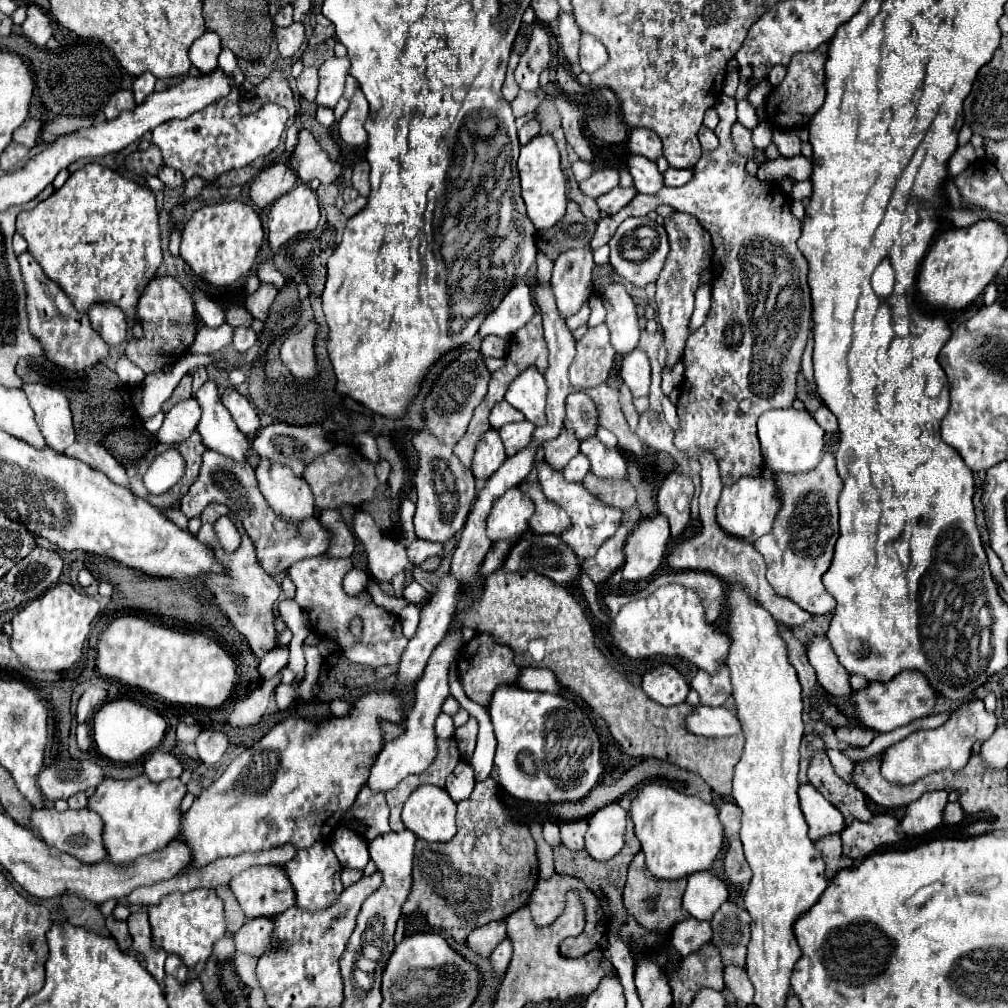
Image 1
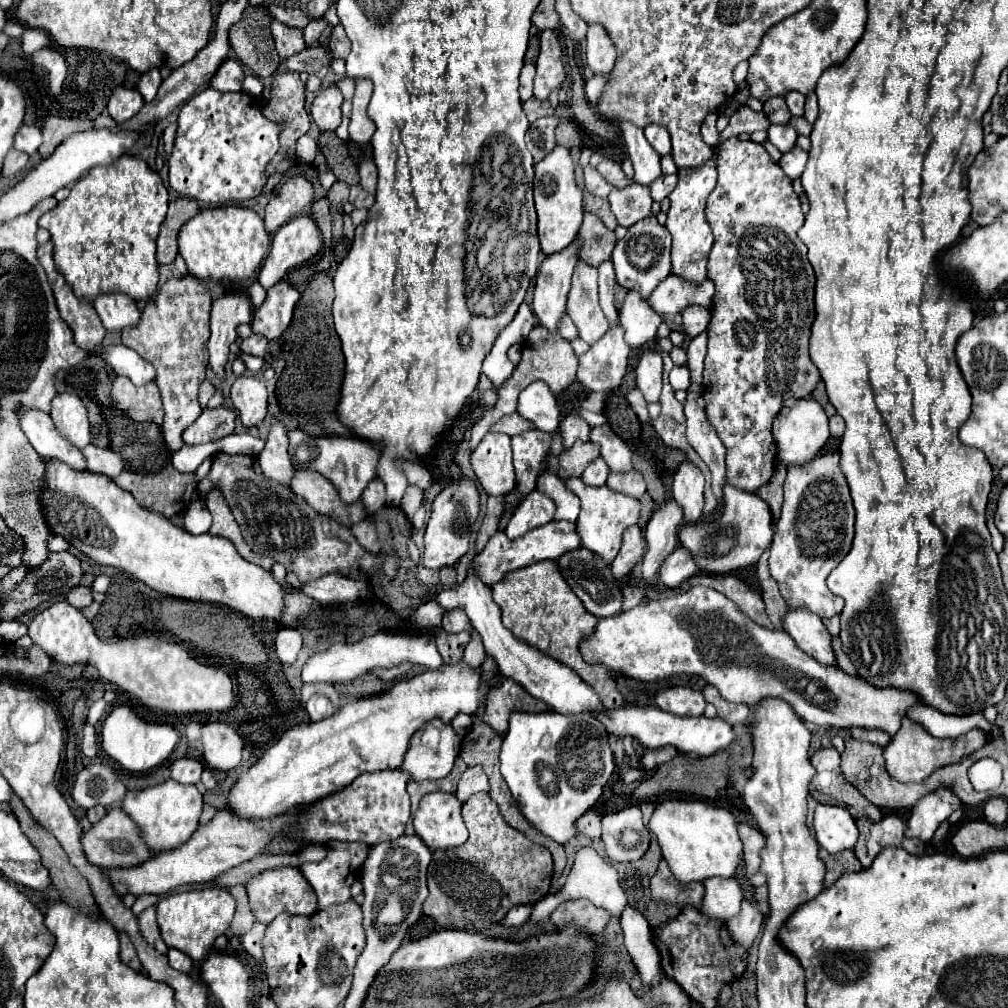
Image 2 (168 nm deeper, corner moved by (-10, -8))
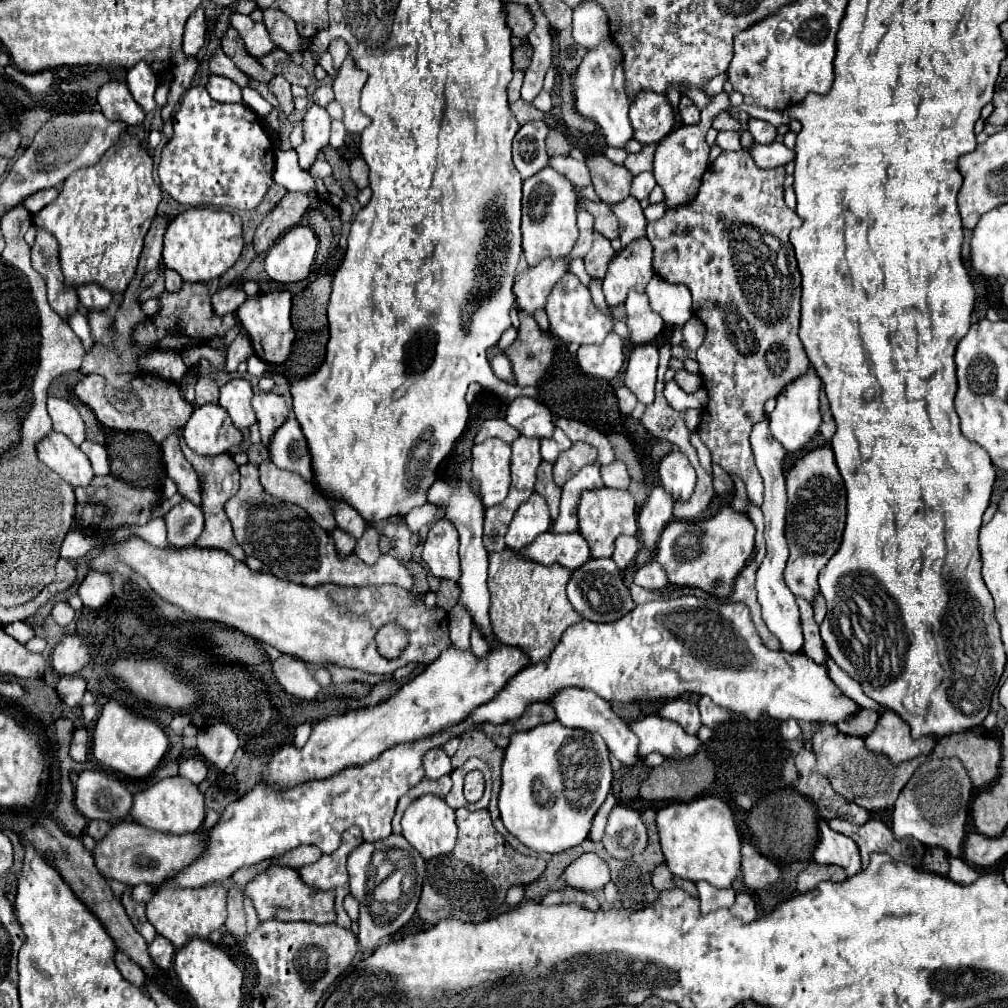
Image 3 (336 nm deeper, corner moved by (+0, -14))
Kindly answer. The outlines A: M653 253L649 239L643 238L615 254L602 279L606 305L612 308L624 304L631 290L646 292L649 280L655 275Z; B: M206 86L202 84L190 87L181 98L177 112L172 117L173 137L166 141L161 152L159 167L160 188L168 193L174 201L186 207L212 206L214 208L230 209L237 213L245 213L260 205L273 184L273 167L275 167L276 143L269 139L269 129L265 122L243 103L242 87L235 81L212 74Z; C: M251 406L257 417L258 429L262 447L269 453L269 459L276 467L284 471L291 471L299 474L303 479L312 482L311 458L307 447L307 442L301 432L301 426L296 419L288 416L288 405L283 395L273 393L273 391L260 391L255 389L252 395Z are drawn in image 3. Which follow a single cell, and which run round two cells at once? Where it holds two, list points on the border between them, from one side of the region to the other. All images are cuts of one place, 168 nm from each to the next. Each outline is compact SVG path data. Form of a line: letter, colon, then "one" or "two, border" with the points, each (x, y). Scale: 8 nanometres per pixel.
A: one
B: two, border (206, 86), (207, 92), (220, 102), (242, 103)
C: two, border (288, 417), (271, 435), (266, 448)

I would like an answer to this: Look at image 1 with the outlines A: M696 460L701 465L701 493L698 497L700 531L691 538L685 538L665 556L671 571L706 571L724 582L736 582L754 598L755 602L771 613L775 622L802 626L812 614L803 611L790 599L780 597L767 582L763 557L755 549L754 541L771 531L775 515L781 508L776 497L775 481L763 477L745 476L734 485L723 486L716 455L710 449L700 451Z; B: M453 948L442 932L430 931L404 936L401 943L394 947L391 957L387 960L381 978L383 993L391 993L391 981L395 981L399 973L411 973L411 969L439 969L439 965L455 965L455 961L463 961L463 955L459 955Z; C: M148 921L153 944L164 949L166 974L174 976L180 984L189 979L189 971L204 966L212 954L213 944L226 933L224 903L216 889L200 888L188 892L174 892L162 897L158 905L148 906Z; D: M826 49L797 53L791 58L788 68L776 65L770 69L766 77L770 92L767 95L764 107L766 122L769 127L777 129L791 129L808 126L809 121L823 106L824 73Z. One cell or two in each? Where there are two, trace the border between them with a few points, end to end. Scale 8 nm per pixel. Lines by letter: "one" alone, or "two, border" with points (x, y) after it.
A: two, border (724, 486), (716, 502), (715, 520), (730, 536), (742, 537), (753, 544)
B: one
C: two, border (167, 954), (176, 954), (189, 970)
D: two, border (786, 68), (782, 80), (770, 90)

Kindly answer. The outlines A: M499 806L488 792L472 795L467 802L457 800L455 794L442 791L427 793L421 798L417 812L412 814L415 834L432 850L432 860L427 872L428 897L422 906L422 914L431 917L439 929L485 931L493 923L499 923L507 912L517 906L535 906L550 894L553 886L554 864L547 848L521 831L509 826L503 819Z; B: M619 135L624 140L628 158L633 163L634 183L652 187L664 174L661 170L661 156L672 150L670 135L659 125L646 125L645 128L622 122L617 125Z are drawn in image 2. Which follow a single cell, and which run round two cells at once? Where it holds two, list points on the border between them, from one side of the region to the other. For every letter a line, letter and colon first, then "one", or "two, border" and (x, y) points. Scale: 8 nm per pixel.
A: two, border (462, 804), (462, 821), (467, 829), (467, 838), (464, 843), (458, 846), (432, 850)
B: two, border (643, 128), (642, 131), (646, 141), (660, 156)

